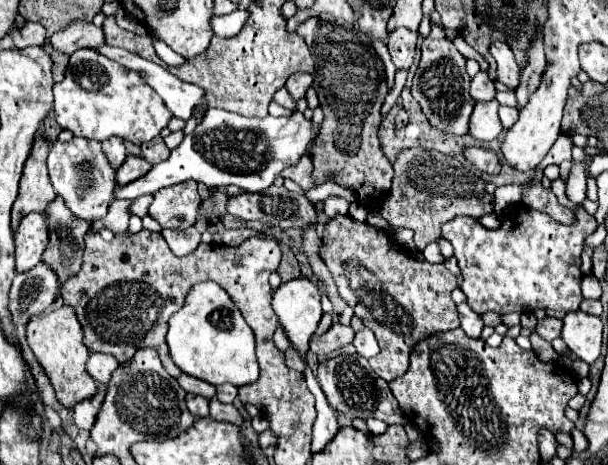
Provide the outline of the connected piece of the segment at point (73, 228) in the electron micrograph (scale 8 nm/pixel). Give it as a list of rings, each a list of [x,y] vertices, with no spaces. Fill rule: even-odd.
[[[60,197],[46,209],[50,223],[50,247],[44,251],[42,261],[56,273],[58,289],[80,271],[84,253],[84,235],[90,229],[86,221],[60,221]]]

